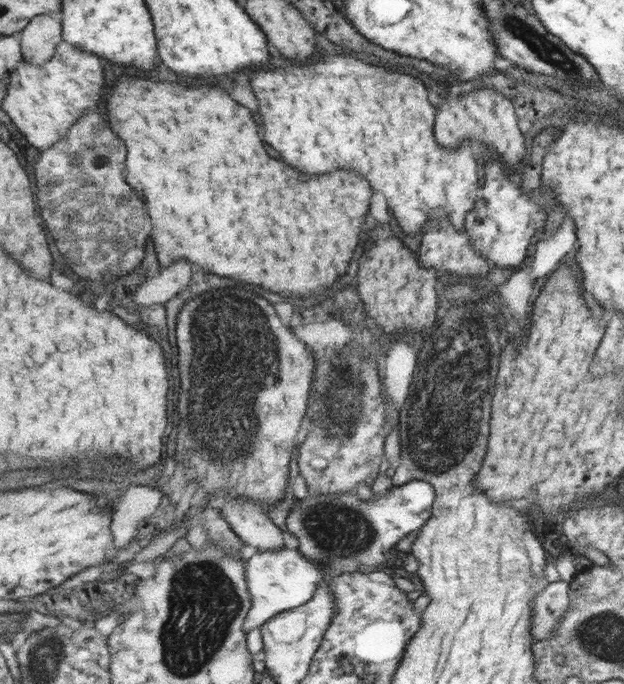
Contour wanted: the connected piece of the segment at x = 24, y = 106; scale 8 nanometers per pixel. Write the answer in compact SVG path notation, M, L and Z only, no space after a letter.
M66 40L60 43L56 51L52 61L43 66L26 59L21 62L12 75L9 95L3 106L14 125L40 151L52 149L64 141L70 135L70 127L80 122L86 113L90 113L90 109L98 109L106 88L106 74L100 55L80 49Z

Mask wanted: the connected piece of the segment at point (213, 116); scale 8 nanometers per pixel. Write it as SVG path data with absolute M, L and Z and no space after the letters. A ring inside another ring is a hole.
M124 76L120 82L120 86L124 88L134 88L134 96L124 96L126 90L116 86L112 88L110 96L106 97L107 110L109 114L109 122L112 122L116 132L120 132L120 136L128 142L130 146L130 162L128 162L128 174L130 174L130 184L142 192L142 196L146 198L146 204L150 206L150 212L154 214L154 240L156 240L156 250L159 262L162 264L172 264L176 262L180 256L190 258L192 262L204 264L206 270L212 270L214 274L220 276L232 276L236 280L244 280L244 282L252 282L258 284L270 292L278 292L284 296L310 296L310 294L320 294L324 292L330 284L336 282L336 278L340 274L346 272L348 260L354 254L354 248L358 246L358 238L360 238L360 226L364 222L364 216L368 212L368 202L370 202L370 184L354 170L334 170L334 174L322 174L322 176L308 176L302 174L294 168L290 168L286 162L268 156L262 138L258 136L258 126L250 114L250 110L238 102L234 102L226 90L218 88L218 86L210 86L210 84L172 84L172 82L156 82L152 78L148 78L148 90L140 90L140 82L136 76ZM150 92L156 94L154 104L150 104Z

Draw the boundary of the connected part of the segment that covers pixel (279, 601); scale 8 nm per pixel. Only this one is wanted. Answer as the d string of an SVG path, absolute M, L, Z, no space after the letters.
M282 548L277 552L250 552L245 562L245 579L249 593L254 594L254 610L250 610L250 622L246 630L261 628L284 610L306 605L312 600L315 584L327 578L325 569L318 567L312 559L306 559L298 550Z

